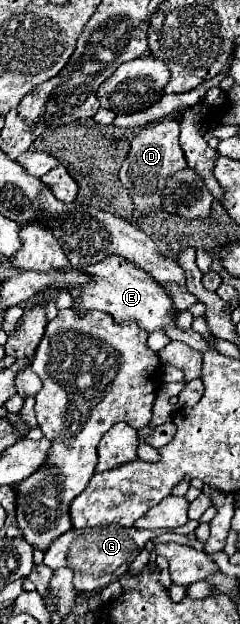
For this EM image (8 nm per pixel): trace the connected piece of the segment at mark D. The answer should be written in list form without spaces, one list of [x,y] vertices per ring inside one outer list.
[[[165,118],[161,122],[155,122],[153,126],[145,126],[139,134],[131,138],[131,148],[127,158],[123,160],[119,178],[121,184],[129,190],[135,204],[151,204],[161,210],[161,182],[163,178],[167,178],[167,174],[173,174],[183,166],[187,166],[187,162],[179,146],[179,118]]]

